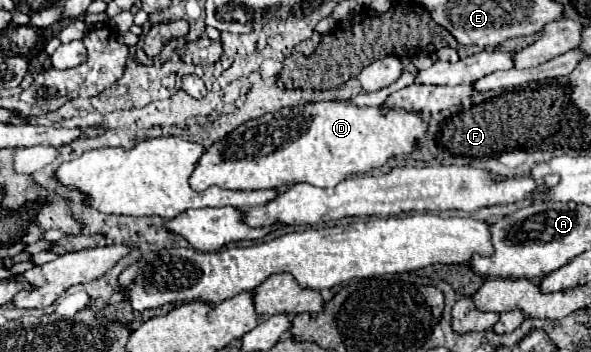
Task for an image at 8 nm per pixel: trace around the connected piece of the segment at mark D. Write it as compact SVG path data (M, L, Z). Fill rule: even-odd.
M335 99L305 103L303 107L285 107L239 125L235 131L209 147L201 157L197 171L193 171L189 183L195 191L205 191L211 185L245 191L273 189L299 181L307 181L317 187L335 187L339 181L351 175L361 175L375 167L383 167L391 157L413 153L417 149L417 141L425 137L427 127L429 123L421 111L405 111L401 107L391 107L387 113L381 113L381 107L359 107L351 101Z

